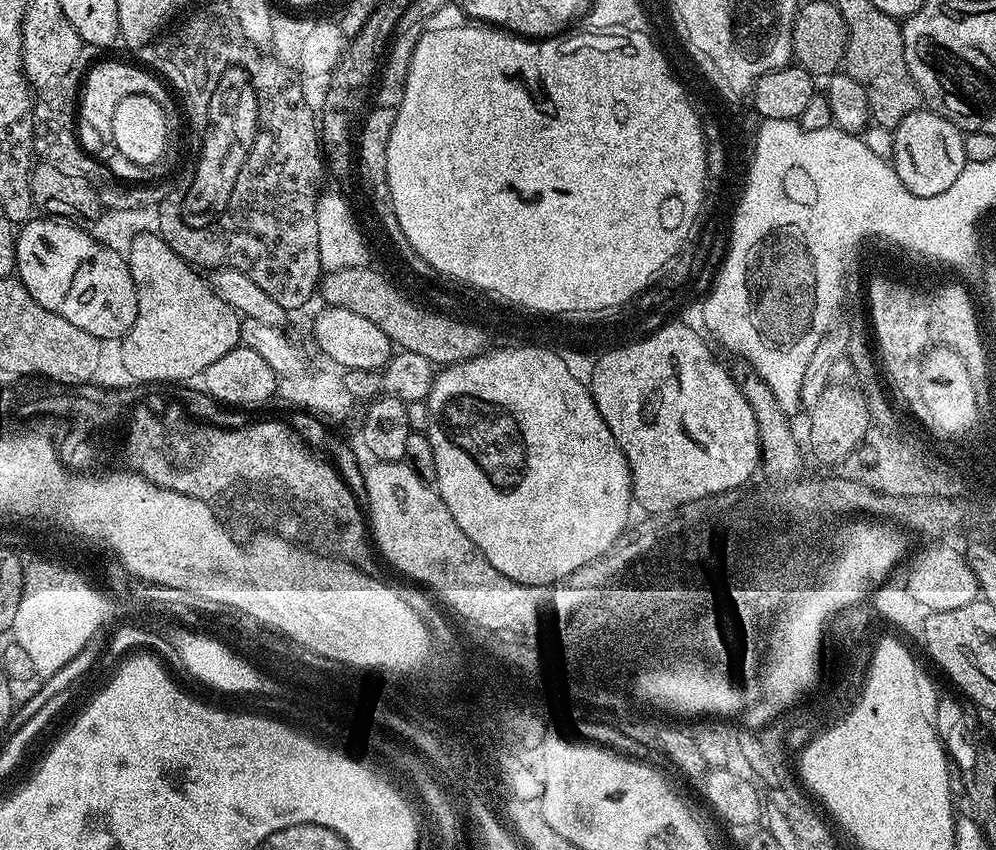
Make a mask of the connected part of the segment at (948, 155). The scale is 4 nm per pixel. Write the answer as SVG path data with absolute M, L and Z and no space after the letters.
M917 110L906 114L906 118L902 118L900 125L893 131L890 157L902 186L906 186L910 194L918 194L922 198L934 198L934 194L950 190L968 163L964 138L965 133L961 129L934 111Z

